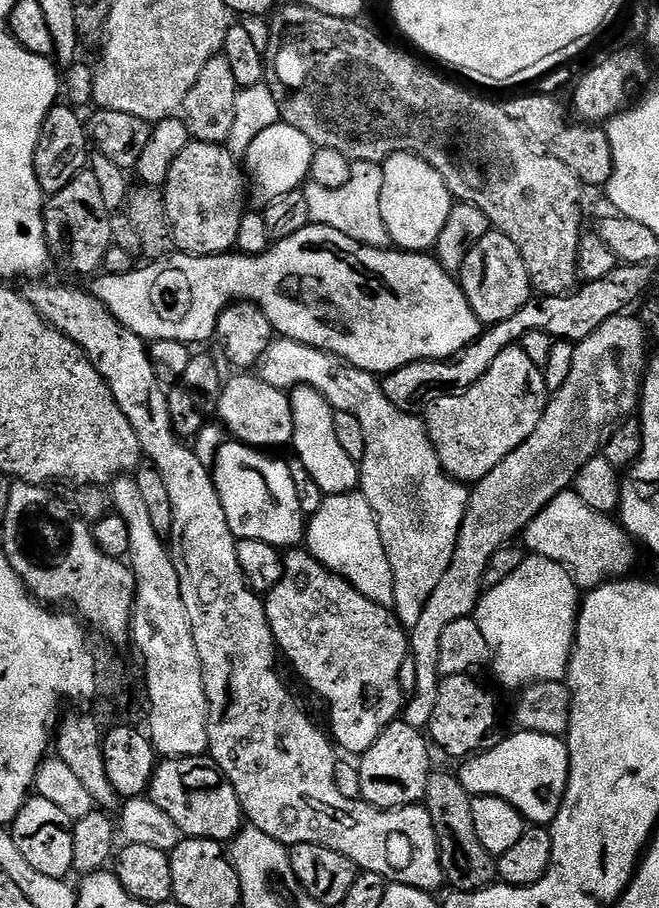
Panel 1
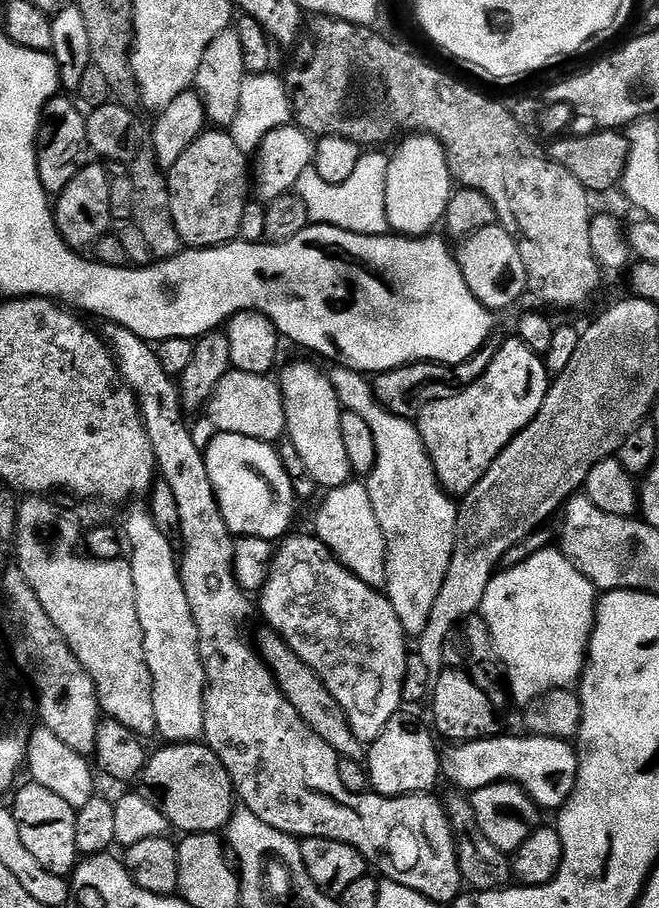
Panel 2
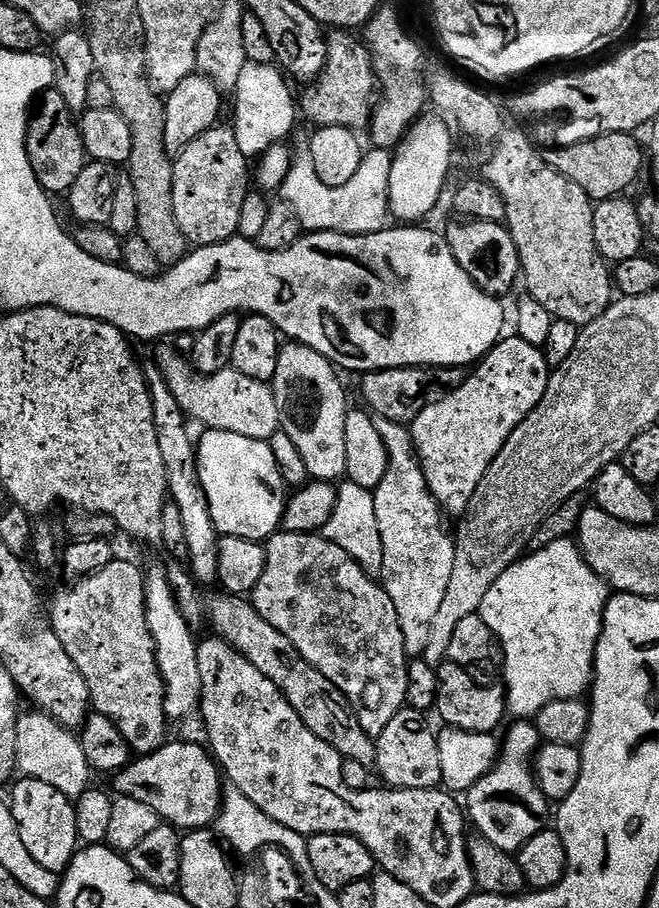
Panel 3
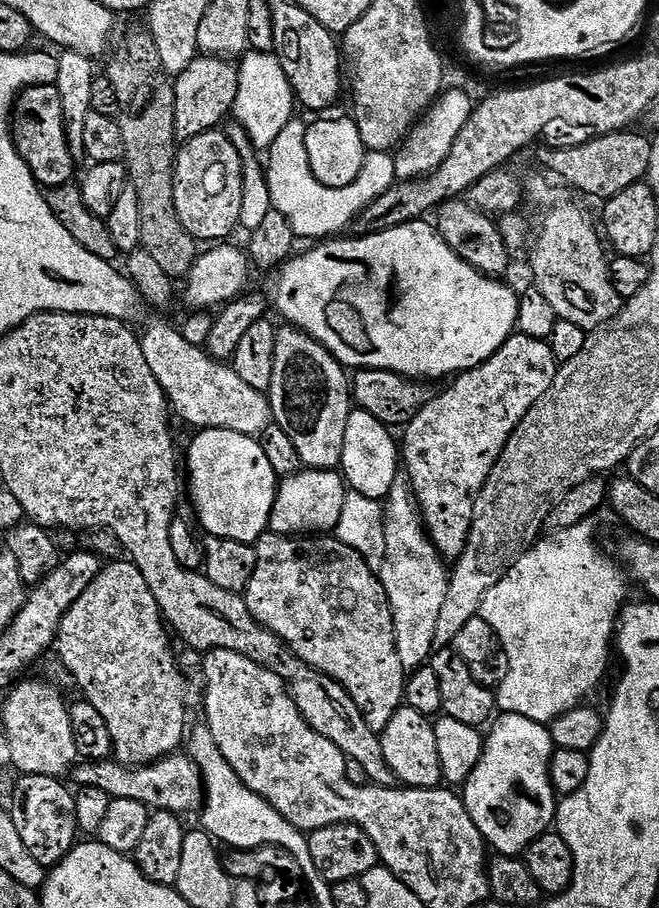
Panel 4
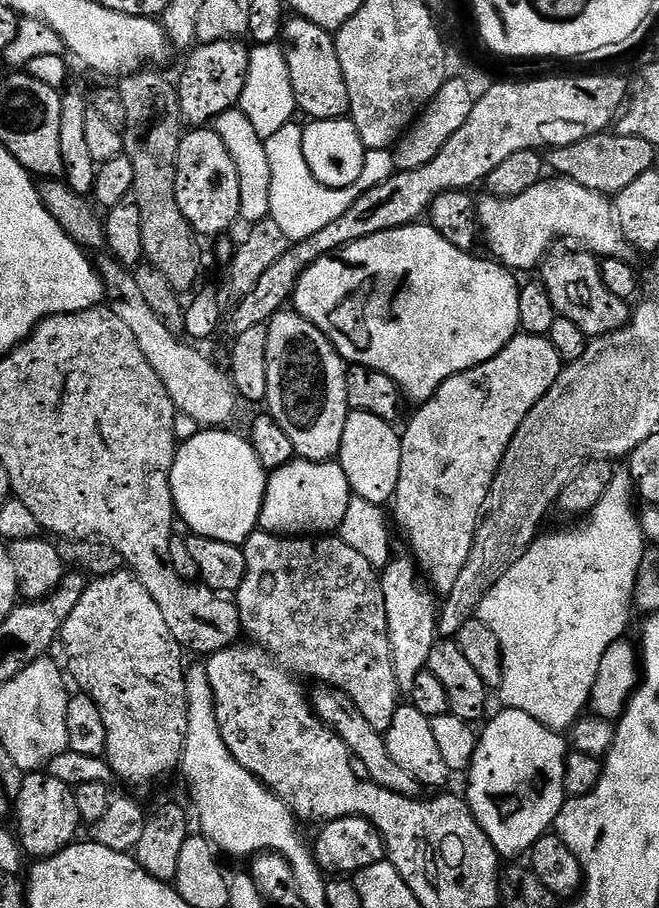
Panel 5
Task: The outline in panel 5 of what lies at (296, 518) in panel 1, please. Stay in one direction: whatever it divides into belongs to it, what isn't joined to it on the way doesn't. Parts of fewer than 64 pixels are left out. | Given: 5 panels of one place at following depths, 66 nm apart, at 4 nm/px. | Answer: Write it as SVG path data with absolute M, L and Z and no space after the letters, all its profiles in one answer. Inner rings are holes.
M201 430L183 441L176 449L170 486L177 517L189 533L243 545L260 523L269 473L258 462L251 439L228 431L232 430Z

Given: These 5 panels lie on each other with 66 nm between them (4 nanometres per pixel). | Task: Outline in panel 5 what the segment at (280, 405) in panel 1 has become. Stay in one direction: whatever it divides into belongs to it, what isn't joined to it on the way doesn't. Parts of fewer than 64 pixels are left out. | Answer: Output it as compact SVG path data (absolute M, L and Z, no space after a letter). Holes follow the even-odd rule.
M104 254L101 260L95 261L96 270L99 272L107 303L112 312L126 322L127 328L133 332L142 354L146 354L146 362L154 369L154 374L162 378L162 386L166 386L166 394L174 402L177 413L182 416L194 418L202 426L216 430L221 426L228 426L236 416L236 404L238 397L236 387L232 385L231 377L216 364L211 364L202 353L191 343L183 344L181 337L162 324L149 303L145 301L145 295L138 290L133 273L125 268L115 256Z

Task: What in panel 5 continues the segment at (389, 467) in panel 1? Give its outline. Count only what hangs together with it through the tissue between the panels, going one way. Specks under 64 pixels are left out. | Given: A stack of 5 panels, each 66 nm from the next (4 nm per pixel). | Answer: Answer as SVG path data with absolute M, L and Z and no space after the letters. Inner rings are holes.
M407 555L399 556L389 560L382 570L380 585L386 602L386 626L390 638L394 678L401 693L406 694L410 686L414 686L414 678L418 678L418 674L422 674L427 669L430 650L436 645L438 604L437 601L432 601L433 593L422 579L416 561Z

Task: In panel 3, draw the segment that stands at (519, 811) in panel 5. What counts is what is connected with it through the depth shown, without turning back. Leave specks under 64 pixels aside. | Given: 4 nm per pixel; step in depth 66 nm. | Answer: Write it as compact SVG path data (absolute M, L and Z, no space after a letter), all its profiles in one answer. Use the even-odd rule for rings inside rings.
M524 718L517 719L515 723L516 725L502 736L502 755L497 759L496 765L466 793L466 816L471 823L472 820L476 823L475 831L494 846L498 846L498 850L513 854L519 853L523 844L545 831L550 824L550 801L536 783L536 773L532 765L534 757L542 747L540 731L536 729L535 723Z

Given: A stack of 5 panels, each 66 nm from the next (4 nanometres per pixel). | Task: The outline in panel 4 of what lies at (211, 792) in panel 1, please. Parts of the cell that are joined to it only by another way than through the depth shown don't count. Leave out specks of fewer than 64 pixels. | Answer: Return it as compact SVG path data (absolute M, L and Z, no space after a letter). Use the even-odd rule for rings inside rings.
M175 752L161 760L156 760L152 764L145 765L126 765L114 758L79 761L73 767L70 778L71 781L73 779L77 783L75 784L77 787L105 790L106 794L110 795L113 800L118 798L133 799L136 802L142 802L149 809L155 811L173 812L180 816L185 814L184 812L199 813L204 806L204 779L202 774L192 757L182 752Z

